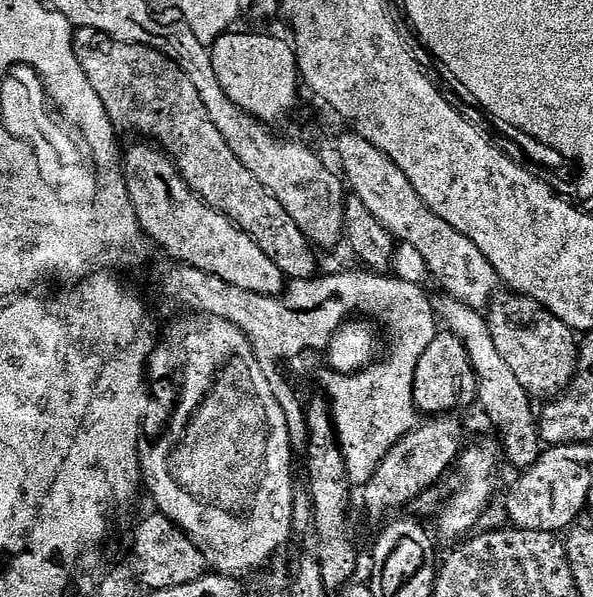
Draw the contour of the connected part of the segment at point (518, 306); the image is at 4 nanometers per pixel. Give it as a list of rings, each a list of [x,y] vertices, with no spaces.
[[[508,294],[505,300],[496,300],[486,311],[490,338],[497,347],[498,354],[510,366],[511,373],[518,378],[528,395],[540,402],[555,398],[567,388],[575,372],[577,337],[571,328],[565,326],[557,316],[552,316],[534,300],[519,294]]]

